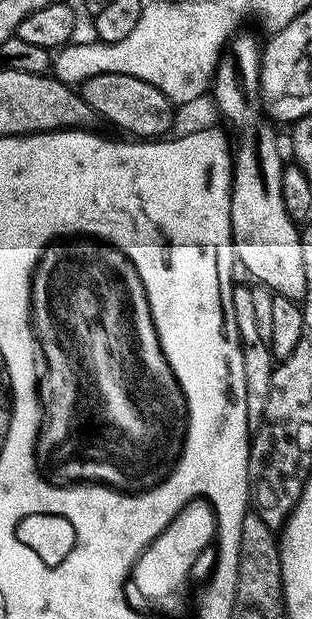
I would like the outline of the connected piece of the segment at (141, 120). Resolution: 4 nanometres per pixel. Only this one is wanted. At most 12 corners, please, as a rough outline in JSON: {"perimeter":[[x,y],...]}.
{"perimeter":[[100,74],[80,86],[95,117],[162,138],[175,105],[152,82]]}

